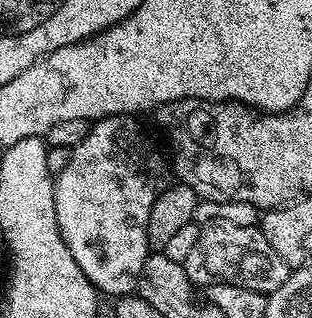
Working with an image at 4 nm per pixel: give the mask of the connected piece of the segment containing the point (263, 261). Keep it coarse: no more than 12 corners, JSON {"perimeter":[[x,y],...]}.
{"perimeter":[[214,219],[186,260],[195,287],[271,294],[292,272],[261,228]]}

